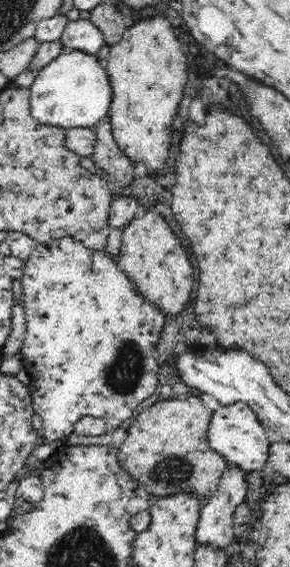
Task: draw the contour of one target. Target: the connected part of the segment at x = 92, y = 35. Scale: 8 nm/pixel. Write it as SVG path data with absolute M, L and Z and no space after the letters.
M89 19L69 21L60 38L65 50L81 50L96 55L105 45L103 32Z

